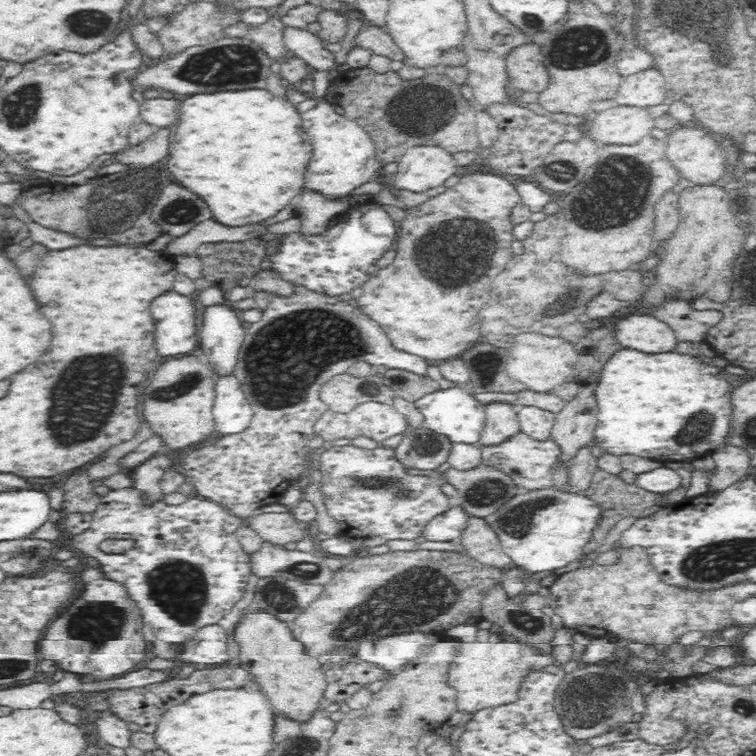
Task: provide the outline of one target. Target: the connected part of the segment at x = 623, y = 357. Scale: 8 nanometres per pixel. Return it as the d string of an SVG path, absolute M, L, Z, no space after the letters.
M621 348L610 357L601 370L596 388L597 426L592 444L604 455L614 457L638 456L666 462L691 463L693 460L712 456L714 451L729 444L733 406L730 399L728 372L711 366L702 357L681 353L649 355L632 349Z

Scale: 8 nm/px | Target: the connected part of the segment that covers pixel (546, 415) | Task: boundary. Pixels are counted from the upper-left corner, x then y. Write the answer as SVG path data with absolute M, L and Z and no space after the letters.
M512 407L518 417L520 433L530 436L537 441L547 441L551 438L554 426L555 413L542 410L538 407Z

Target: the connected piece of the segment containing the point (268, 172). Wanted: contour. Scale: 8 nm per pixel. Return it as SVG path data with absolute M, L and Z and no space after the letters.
M249 88L216 94L195 94L179 106L180 122L172 124L170 156L166 166L177 184L182 184L206 202L214 221L230 228L254 224L276 216L290 202L297 201L304 188L304 172L312 148L306 132L302 132L300 112L295 105L266 89Z

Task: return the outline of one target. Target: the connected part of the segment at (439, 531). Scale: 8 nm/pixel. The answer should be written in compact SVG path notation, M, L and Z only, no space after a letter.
M450 507L428 522L423 536L426 541L453 542L456 538L461 538L469 517L470 515L462 507Z

